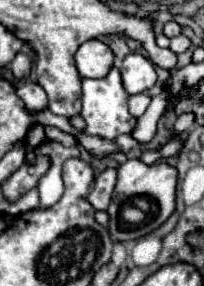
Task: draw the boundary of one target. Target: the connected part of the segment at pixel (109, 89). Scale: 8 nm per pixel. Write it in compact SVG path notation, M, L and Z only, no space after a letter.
M112 68L108 76L98 80L84 80L82 82L82 112L80 116L86 120L86 134L102 136L102 138L116 138L120 134L128 134L134 128L136 118L128 112L128 94L122 86L120 70Z

